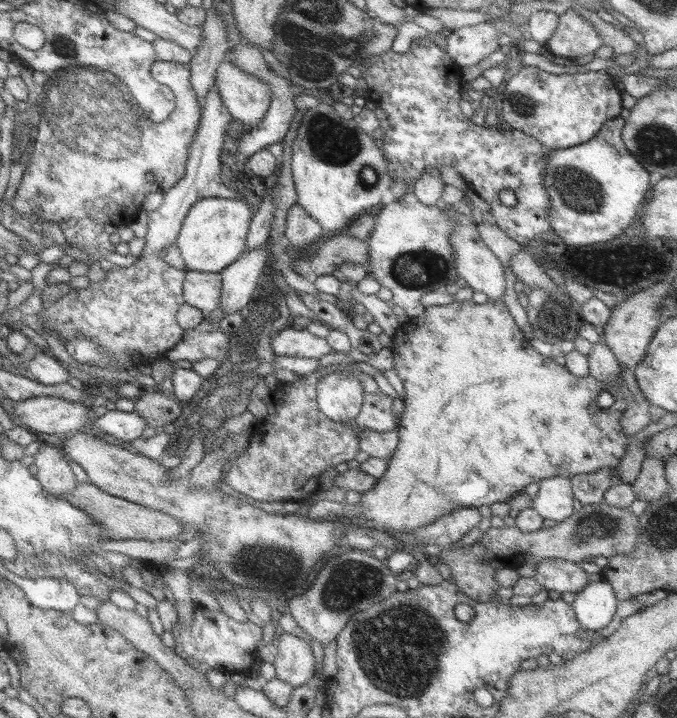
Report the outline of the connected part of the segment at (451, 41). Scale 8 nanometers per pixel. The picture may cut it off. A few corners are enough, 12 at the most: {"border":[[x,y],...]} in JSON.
{"border":[[488,22],[454,30],[446,54],[455,68],[472,67],[498,51]]}

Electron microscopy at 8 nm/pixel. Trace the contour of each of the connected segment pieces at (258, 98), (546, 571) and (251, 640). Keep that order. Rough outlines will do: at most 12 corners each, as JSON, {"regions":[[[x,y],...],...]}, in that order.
{"regions":[[[232,65],[218,67],[218,94],[250,128],[262,122],[270,87]],[[566,560],[536,565],[542,588],[580,592],[588,586],[581,566]],[[200,606],[177,653],[203,675],[254,666],[262,628]]]}

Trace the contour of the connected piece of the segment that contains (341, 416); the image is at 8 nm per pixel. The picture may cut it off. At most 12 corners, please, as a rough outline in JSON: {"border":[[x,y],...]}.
{"border":[[346,371],[317,384],[319,411],[338,424],[355,420],[364,387]]}

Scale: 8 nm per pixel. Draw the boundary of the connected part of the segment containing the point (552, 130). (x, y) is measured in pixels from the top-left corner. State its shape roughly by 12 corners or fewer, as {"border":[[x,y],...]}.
{"border":[[522,66],[500,121],[547,150],[580,146],[621,116],[606,72]]}

